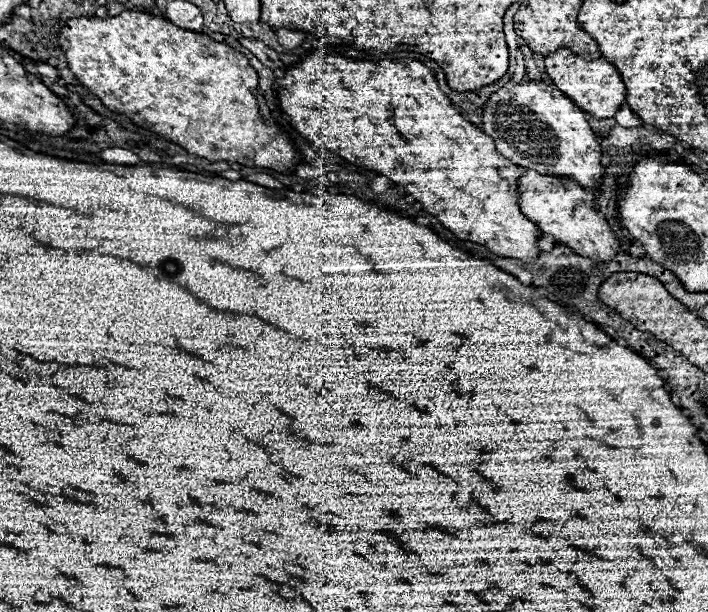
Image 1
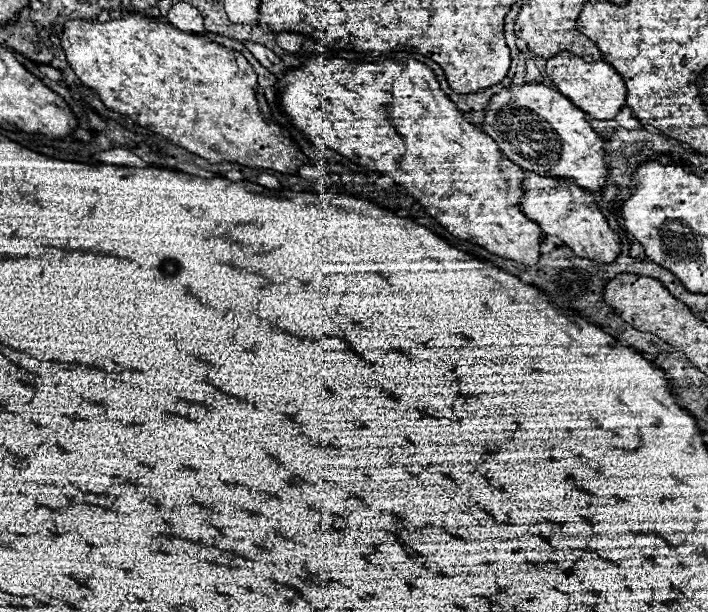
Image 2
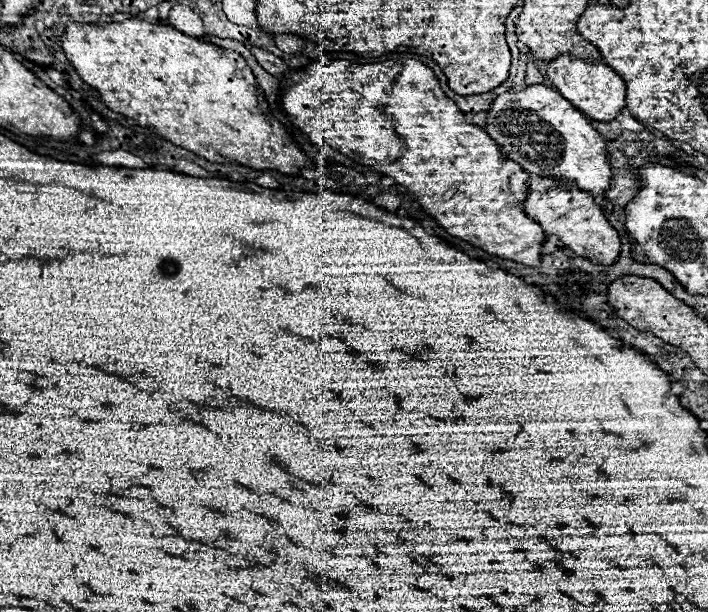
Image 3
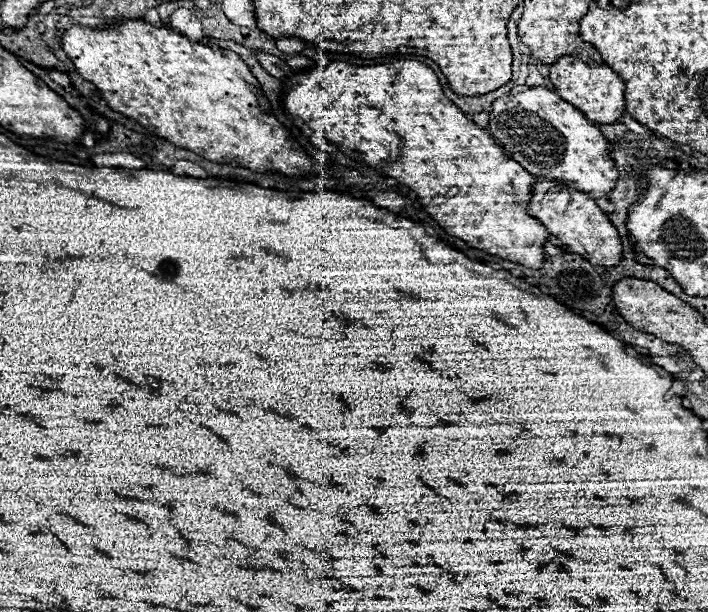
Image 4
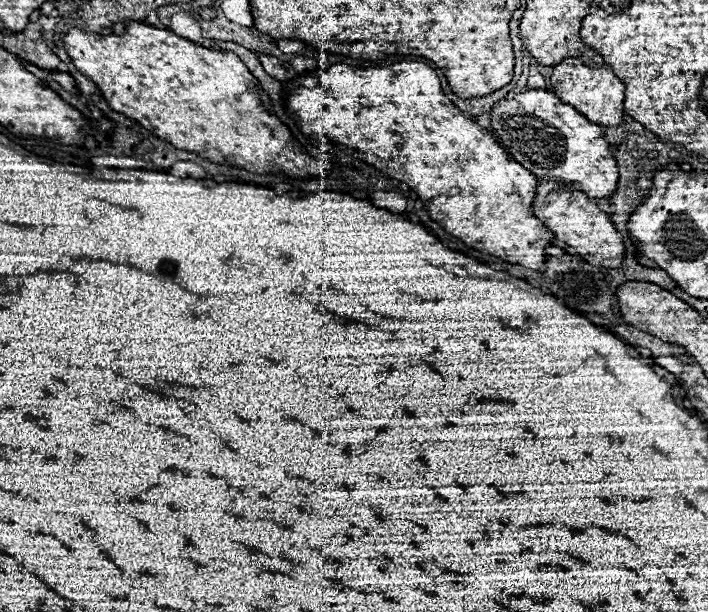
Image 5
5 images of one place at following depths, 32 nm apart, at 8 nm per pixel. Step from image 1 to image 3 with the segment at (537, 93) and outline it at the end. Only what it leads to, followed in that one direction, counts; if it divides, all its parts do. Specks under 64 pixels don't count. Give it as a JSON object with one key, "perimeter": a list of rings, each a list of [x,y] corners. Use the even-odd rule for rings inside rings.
{"perimeter":[[[532,84],[524,90],[510,88],[496,96],[490,104],[484,130],[498,142],[502,152],[526,172],[546,178],[576,180],[576,186],[592,196],[602,196],[610,188],[612,168],[606,162],[606,140],[578,108],[554,88]]]}

